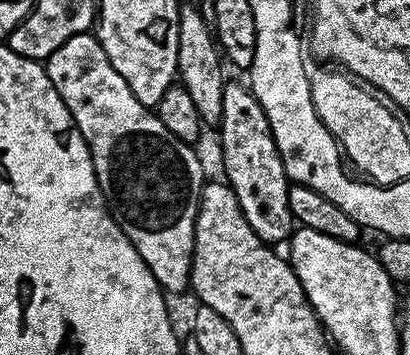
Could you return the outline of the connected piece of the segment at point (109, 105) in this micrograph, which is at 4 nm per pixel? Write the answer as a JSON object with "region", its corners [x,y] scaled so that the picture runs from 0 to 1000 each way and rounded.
{"region":[[[229,93],[190,96],[178,101],[178,113],[159,113],[159,124],[149,124],[149,135],[115,163],[110,183],[120,225],[129,225],[129,248],[139,248],[149,282],[159,282],[159,304],[168,304],[217,417],[237,518],[276,620],[295,654],[315,665],[324,699],[344,710],[344,732],[363,744],[363,766],[373,766],[383,800],[410,831],[437,828],[446,814],[454,820],[466,800],[476,623],[485,594],[485,546],[500,510],[495,468],[476,437],[478,414],[432,394],[432,383],[393,349],[385,318],[344,293],[344,282],[315,259],[315,237],[305,237],[305,225],[295,225],[295,203],[266,180],[266,158],[256,158],[256,135],[246,135]]]}

